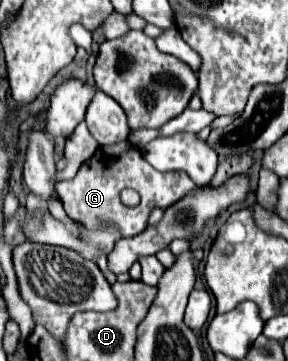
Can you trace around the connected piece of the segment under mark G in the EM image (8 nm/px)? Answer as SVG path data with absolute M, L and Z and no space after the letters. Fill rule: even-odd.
M119 142L117 146L101 146L93 158L89 158L77 172L73 180L65 180L57 184L57 192L61 194L61 202L65 212L79 224L89 230L101 228L105 222L115 228L123 238L131 238L141 234L149 226L149 214L153 208L169 208L187 194L191 194L197 186L187 174L181 172L159 172L155 170L135 146L129 142ZM121 188L135 188L141 196L141 204L135 208L127 208L119 200Z

